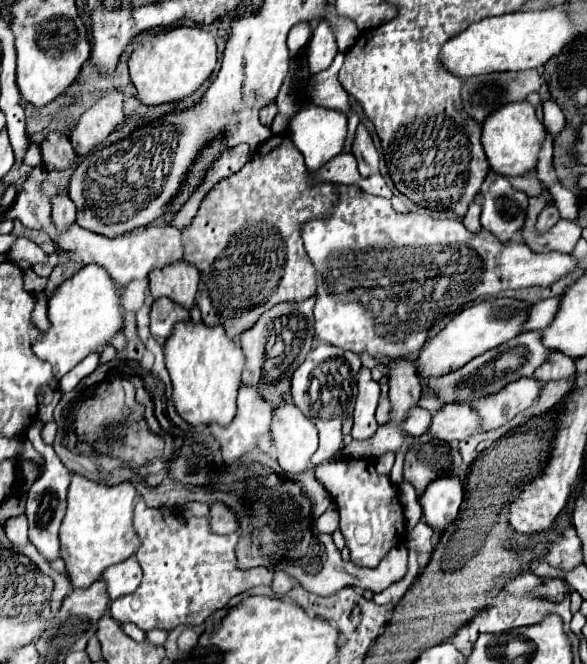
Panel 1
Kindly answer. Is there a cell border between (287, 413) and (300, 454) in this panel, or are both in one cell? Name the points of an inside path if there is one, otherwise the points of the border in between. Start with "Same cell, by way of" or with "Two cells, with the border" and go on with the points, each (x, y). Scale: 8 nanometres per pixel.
Same cell, by way of (295, 434)

